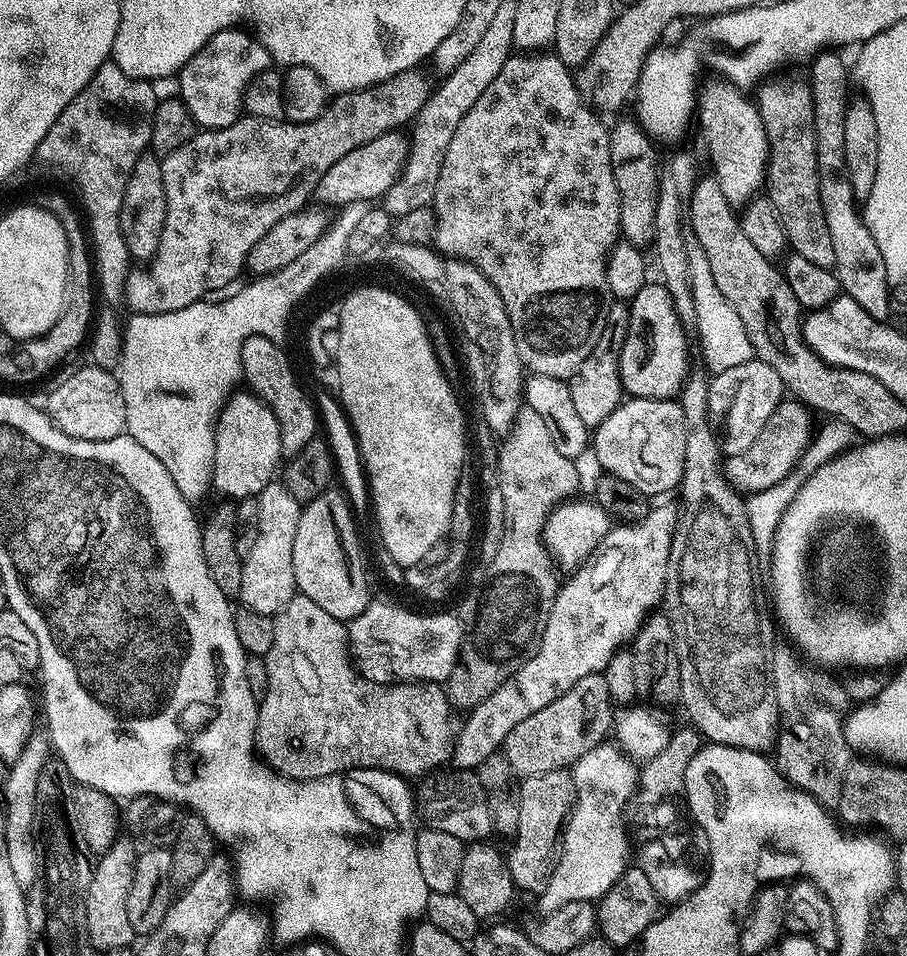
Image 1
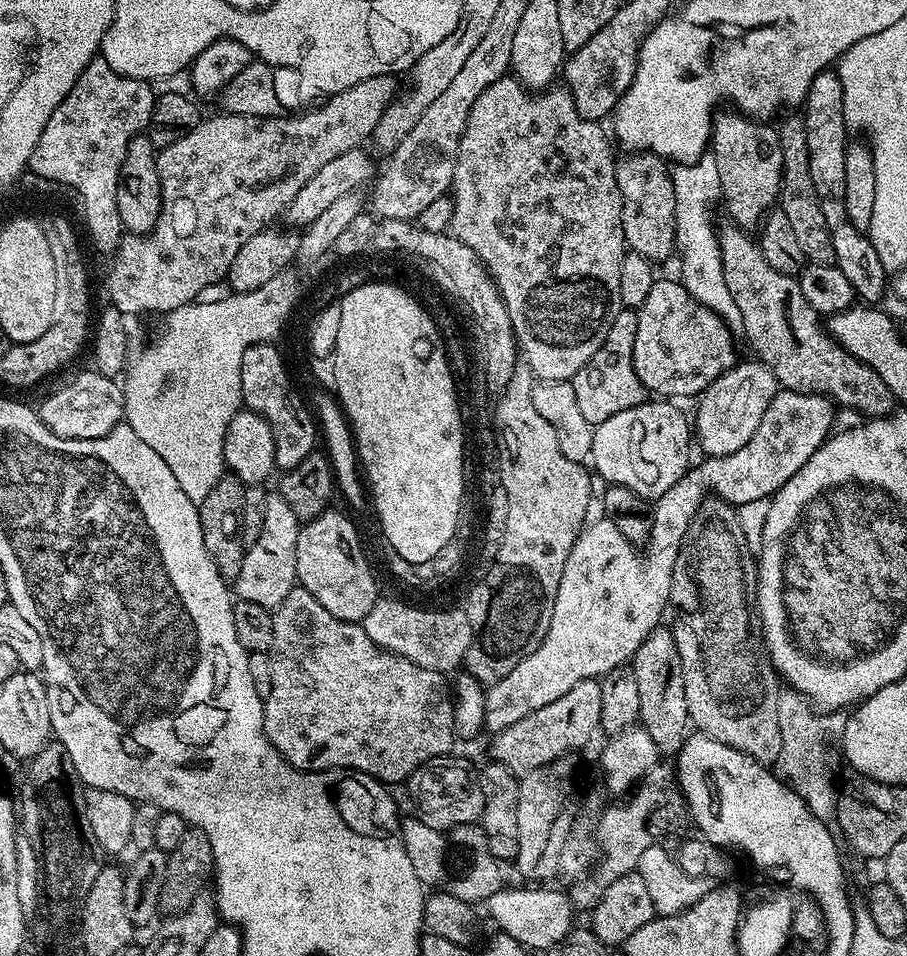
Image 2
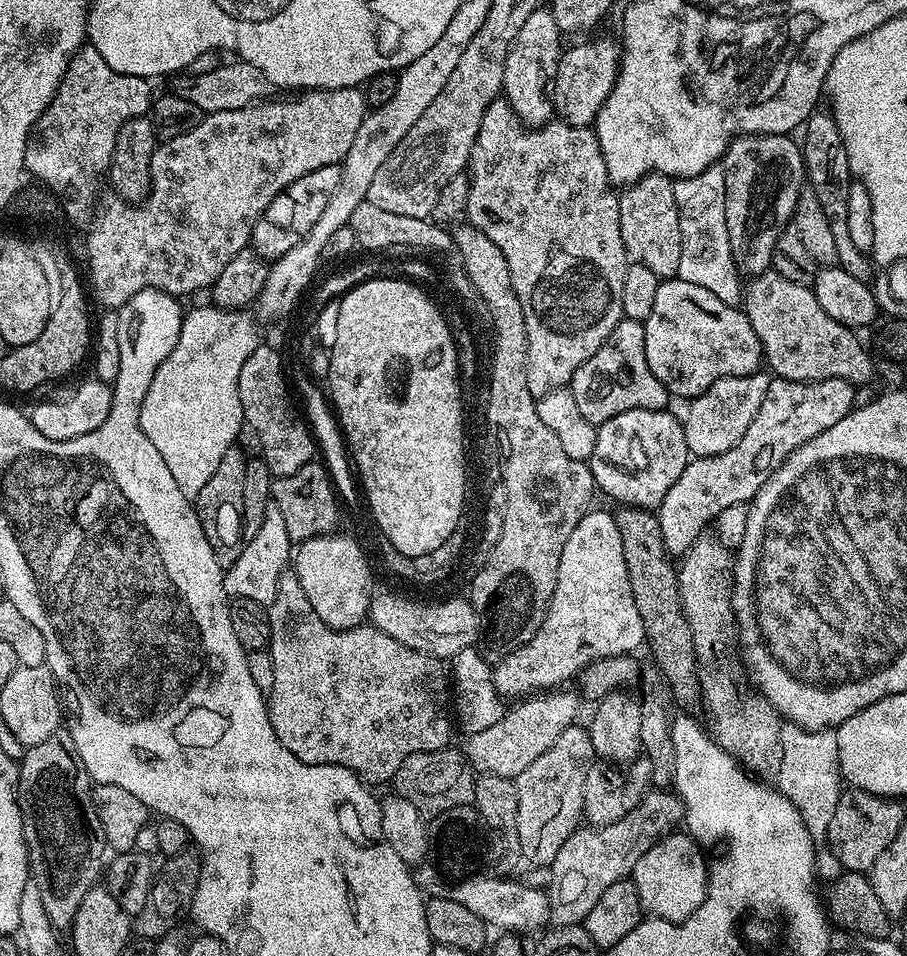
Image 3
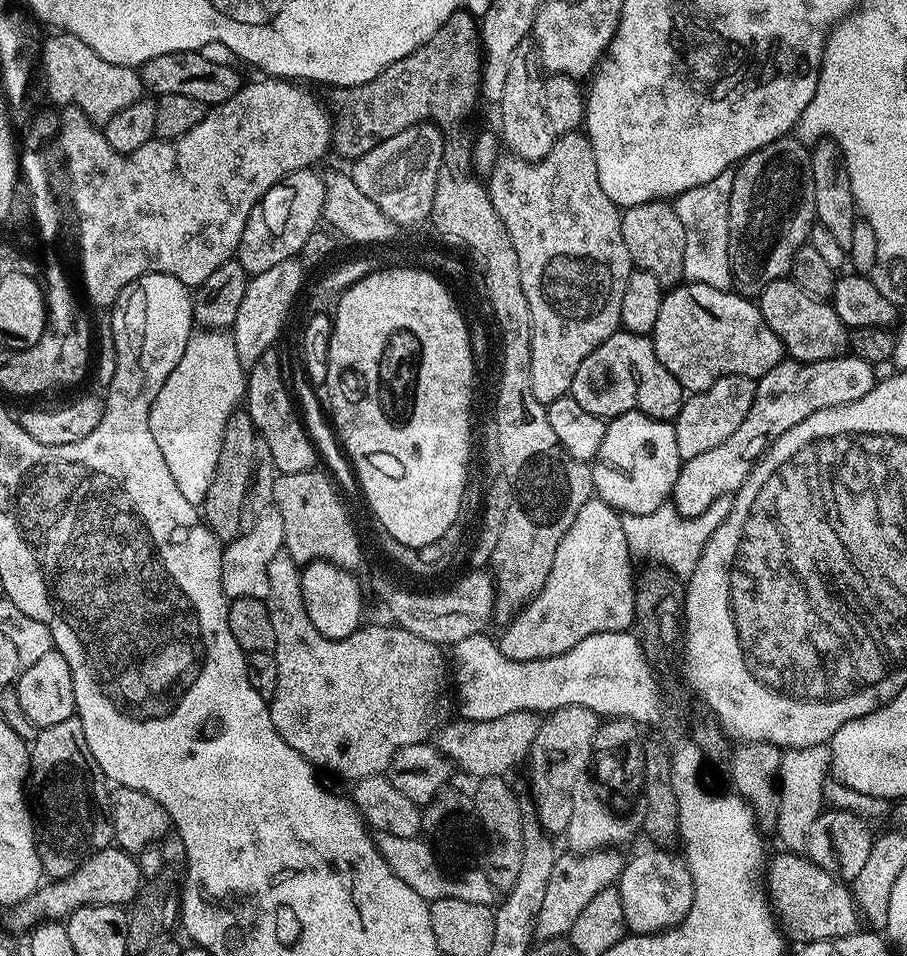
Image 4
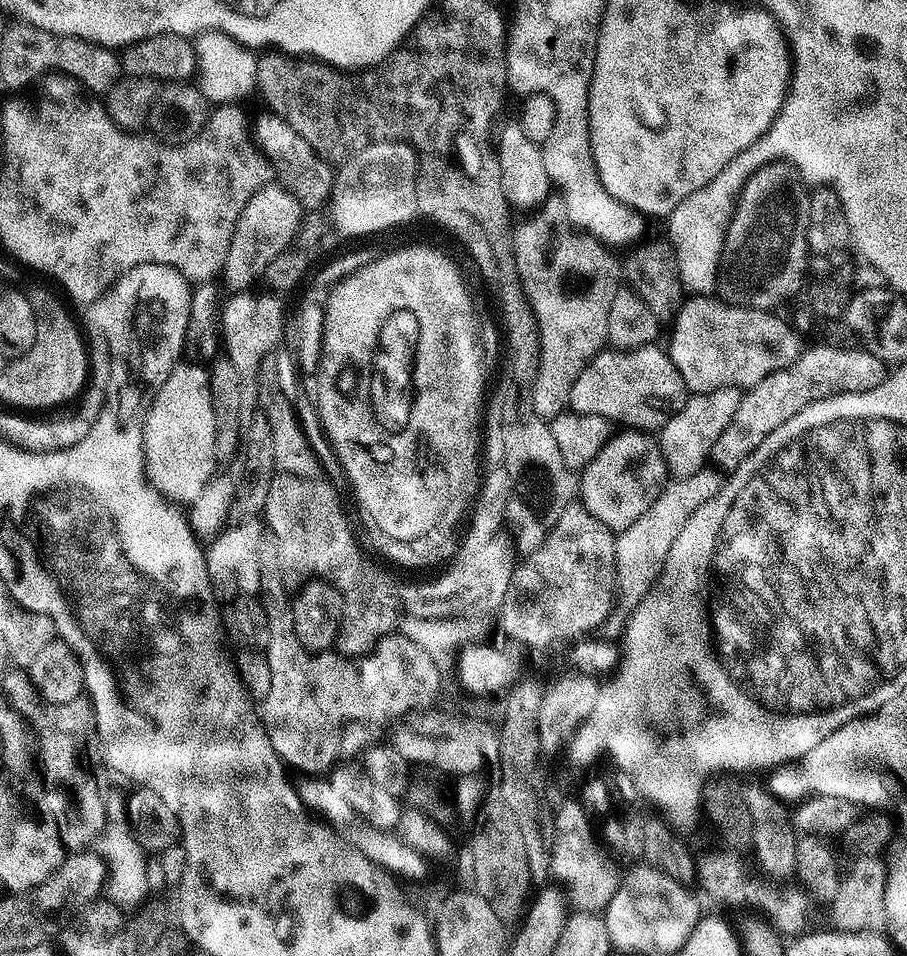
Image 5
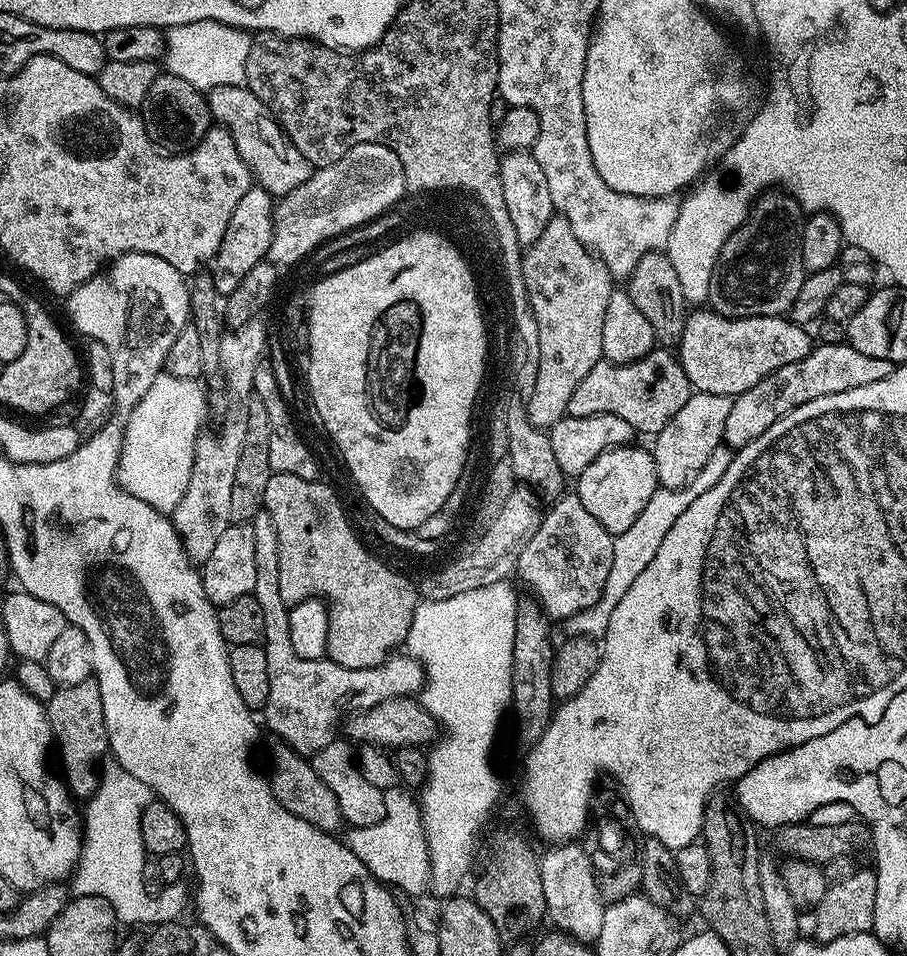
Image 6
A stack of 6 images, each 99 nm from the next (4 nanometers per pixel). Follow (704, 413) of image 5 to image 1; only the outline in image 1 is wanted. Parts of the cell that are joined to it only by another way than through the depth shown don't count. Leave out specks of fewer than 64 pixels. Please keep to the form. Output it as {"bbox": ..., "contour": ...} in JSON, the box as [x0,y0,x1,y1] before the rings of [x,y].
{"bbox":[708,358,786,456],"contour":[[[755,358],[750,362],[742,362],[742,366],[733,366],[730,370],[715,373],[709,379],[708,389],[709,413],[713,417],[721,416],[724,419],[722,448],[728,456],[737,456],[754,446],[754,438],[762,434],[762,426],[770,422],[770,414],[774,414],[774,410],[786,396],[782,378],[778,378],[774,366]]]}

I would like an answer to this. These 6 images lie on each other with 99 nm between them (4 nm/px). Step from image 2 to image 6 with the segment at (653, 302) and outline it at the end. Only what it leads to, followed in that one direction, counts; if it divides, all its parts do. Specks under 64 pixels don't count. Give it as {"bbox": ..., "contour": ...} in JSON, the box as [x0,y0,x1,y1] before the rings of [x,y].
{"bbox":[678,310,813,398],"contour":[[[705,310],[693,316],[691,313],[685,319],[678,359],[696,392],[735,398],[774,370],[806,358],[813,347],[813,333],[805,325],[795,324],[787,315],[730,318]]]}

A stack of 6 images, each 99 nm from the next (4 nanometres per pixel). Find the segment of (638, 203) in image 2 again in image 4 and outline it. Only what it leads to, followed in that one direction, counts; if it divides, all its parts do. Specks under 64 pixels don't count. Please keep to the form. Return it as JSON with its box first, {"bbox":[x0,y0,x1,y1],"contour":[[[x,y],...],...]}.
{"bbox":[620,200,686,286],"contour":[[[651,200],[633,208],[623,209],[620,217],[622,238],[630,250],[633,265],[646,274],[654,274],[662,286],[675,286],[684,280],[686,230],[675,207],[666,200]]]}

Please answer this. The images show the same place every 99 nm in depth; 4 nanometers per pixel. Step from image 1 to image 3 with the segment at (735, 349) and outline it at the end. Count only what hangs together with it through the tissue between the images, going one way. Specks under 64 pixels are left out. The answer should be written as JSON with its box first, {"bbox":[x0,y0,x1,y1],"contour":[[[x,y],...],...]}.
{"bbox":[674,167,742,305],"contour":[[[715,167],[702,170],[697,176],[681,176],[674,183],[678,202],[678,218],[682,226],[682,262],[679,279],[706,286],[710,294],[718,294],[722,302],[739,305],[742,288],[738,281],[734,254],[730,250],[730,230],[726,230],[726,198],[724,173]]]}

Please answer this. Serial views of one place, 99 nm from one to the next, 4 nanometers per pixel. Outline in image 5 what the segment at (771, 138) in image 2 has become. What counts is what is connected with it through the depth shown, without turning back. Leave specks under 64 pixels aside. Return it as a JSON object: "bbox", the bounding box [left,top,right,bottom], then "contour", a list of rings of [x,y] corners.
{"bbox":[716,160,810,310],"contour":[[[772,160],[768,164],[763,164],[761,168],[756,168],[748,176],[736,197],[736,207],[732,209],[732,217],[728,223],[728,229],[724,235],[724,250],[720,254],[718,261],[718,271],[716,274],[716,292],[719,299],[725,300],[727,304],[737,304],[743,308],[762,308],[765,310],[775,309],[775,304],[786,299],[787,296],[792,296],[796,291],[801,291],[802,285],[805,283],[806,275],[804,271],[808,268],[808,256],[810,257],[810,249],[808,247],[808,219],[810,218],[810,188],[802,179],[801,169],[795,168],[789,164],[787,160]]]}

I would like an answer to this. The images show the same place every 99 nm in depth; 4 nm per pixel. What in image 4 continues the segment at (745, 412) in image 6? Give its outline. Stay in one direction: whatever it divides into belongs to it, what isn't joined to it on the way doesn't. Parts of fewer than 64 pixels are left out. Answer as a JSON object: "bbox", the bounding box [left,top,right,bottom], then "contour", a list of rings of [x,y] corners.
{"bbox":[670,354,878,518],"contour":[[[851,354],[809,364],[791,358],[781,360],[774,370],[756,380],[754,402],[746,418],[742,418],[742,426],[718,442],[718,446],[710,446],[710,450],[681,463],[670,503],[685,518],[702,515],[716,498],[733,495],[742,482],[746,482],[753,462],[759,460],[779,436],[786,434],[790,426],[798,426],[802,418],[810,418],[810,414],[818,414],[818,410],[846,406],[858,402],[858,398],[866,398],[878,383],[876,372],[873,365]]]}

